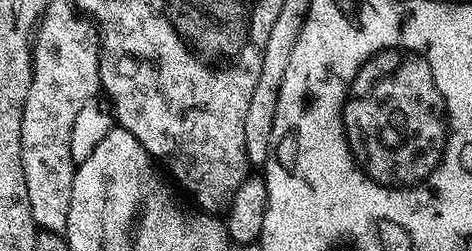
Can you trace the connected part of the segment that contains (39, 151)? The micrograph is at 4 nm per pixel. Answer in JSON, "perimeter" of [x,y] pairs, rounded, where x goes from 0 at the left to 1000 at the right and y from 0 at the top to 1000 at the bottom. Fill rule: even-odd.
{"perimeter":[[[178,76],[85,84],[70,179],[74,307],[66,319],[61,390],[53,406],[53,454],[44,478],[44,645],[53,677],[53,741],[61,741],[61,837],[70,837],[76,912],[93,924],[140,928],[146,884],[150,761],[163,657],[146,614],[146,534],[155,534],[155,482],[172,422],[212,378],[210,179],[203,116]]]}

